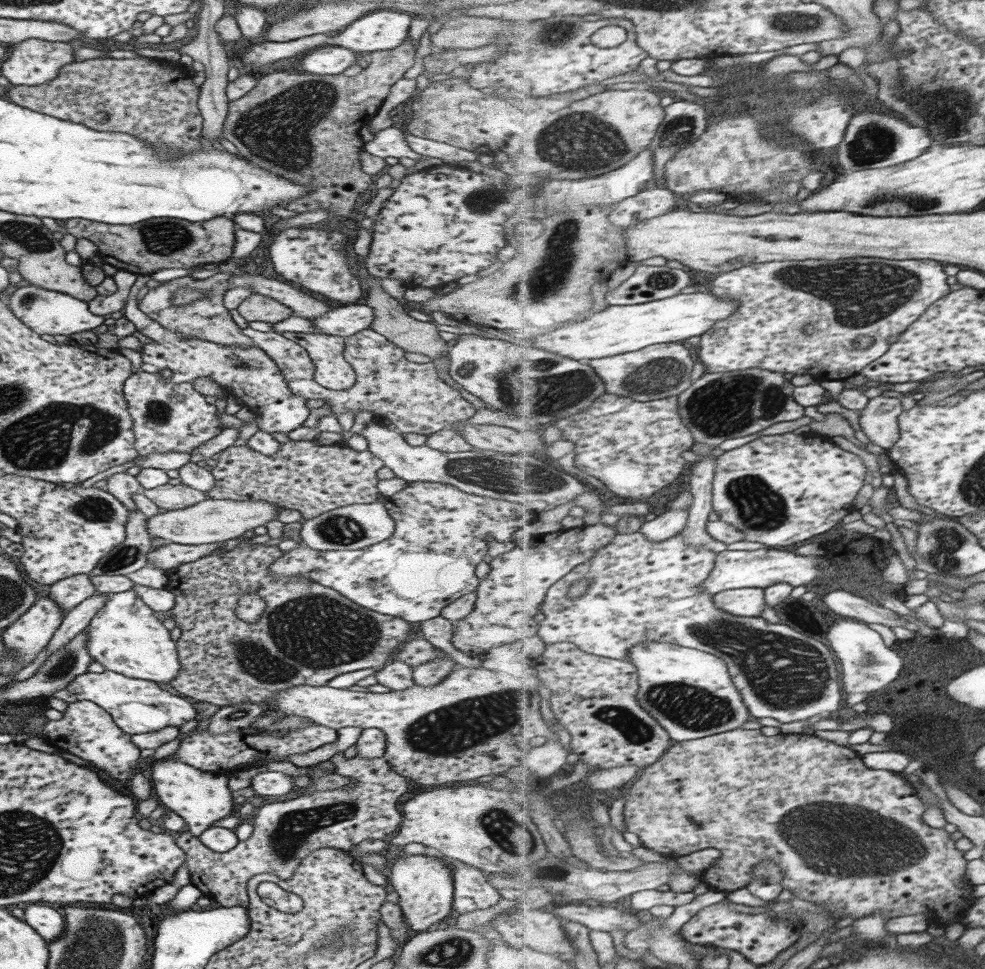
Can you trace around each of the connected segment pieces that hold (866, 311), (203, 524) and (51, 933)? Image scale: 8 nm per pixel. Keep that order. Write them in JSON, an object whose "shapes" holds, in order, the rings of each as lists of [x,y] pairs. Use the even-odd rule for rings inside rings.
{"shapes":[[[[841,258],[833,262],[833,260],[786,260],[773,261],[764,263],[751,263],[743,268],[721,274],[719,278],[713,280],[713,295],[722,296],[722,298],[735,299],[739,303],[739,310],[713,328],[709,329],[704,335],[700,336],[700,352],[699,360],[705,364],[705,371],[711,373],[733,372],[734,370],[745,370],[749,368],[763,368],[772,370],[773,372],[781,372],[787,374],[792,372],[795,374],[809,374],[817,381],[825,380],[826,382],[841,379],[845,382],[846,378],[855,374],[861,373],[866,366],[869,366],[882,357],[890,350],[892,344],[887,340],[891,336],[903,334],[907,329],[910,329],[915,322],[919,320],[937,301],[941,301],[944,297],[951,294],[951,286],[947,282],[947,274],[945,274],[945,264],[931,259],[888,259],[888,258]],[[859,336],[875,336],[877,342],[871,346],[871,350],[857,350],[855,348],[855,340]]],[[[207,497],[193,506],[162,511],[155,516],[147,517],[144,525],[148,535],[162,538],[167,543],[197,545],[221,542],[223,544],[225,540],[237,538],[247,530],[265,526],[266,522],[275,519],[275,508],[281,507],[264,500],[253,502],[252,500],[215,500]]],[[[29,903],[22,906],[23,920],[45,942],[57,938],[63,930],[64,922],[58,907],[45,903]]]]}

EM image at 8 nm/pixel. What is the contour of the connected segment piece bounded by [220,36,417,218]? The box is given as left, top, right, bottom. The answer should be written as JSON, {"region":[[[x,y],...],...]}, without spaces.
{"region":[[[406,39],[394,49],[373,54],[363,54],[367,66],[357,75],[313,75],[297,70],[281,70],[257,79],[255,85],[238,99],[228,101],[228,113],[223,121],[221,137],[231,142],[239,154],[255,166],[272,172],[275,176],[292,180],[301,186],[312,186],[309,195],[283,201],[281,208],[308,214],[312,210],[328,210],[330,216],[348,217],[357,196],[373,182],[374,178],[360,169],[360,154],[364,142],[358,133],[377,112],[389,92],[389,86],[403,77],[413,64],[417,42]]]}

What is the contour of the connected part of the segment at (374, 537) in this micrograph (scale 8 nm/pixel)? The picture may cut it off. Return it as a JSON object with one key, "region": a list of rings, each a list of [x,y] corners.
{"region":[[[384,503],[349,504],[323,512],[315,518],[305,519],[300,524],[299,538],[307,548],[316,551],[357,550],[379,543],[394,531],[393,519],[387,514]]]}

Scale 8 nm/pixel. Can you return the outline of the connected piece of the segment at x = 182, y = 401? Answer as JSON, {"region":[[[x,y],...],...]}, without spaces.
{"region":[[[141,370],[131,373],[122,384],[122,395],[126,400],[127,414],[131,418],[131,432],[133,432],[133,446],[139,456],[151,452],[186,452],[191,454],[193,448],[213,438],[223,428],[215,405],[205,403],[205,398],[199,394],[189,382],[171,382],[157,374],[149,374]]]}

